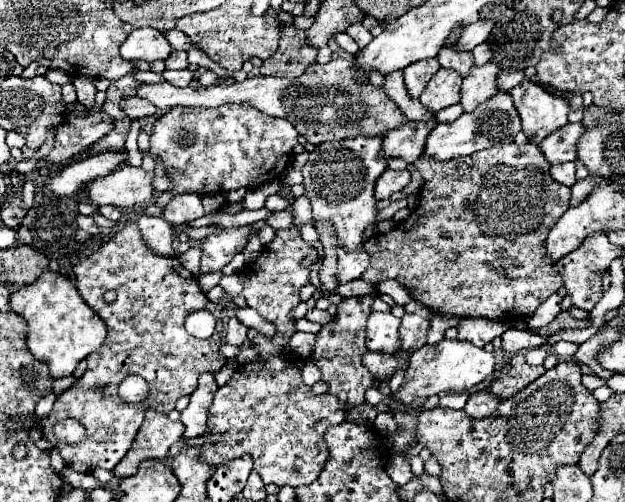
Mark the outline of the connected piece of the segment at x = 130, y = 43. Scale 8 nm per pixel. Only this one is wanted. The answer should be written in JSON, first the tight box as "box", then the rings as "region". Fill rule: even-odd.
{"box":[120,28,172,62],"region":[[[154,28],[132,30],[128,38],[120,44],[120,56],[128,62],[134,62],[134,60],[154,62],[158,58],[168,58],[170,52],[172,52],[172,46],[164,38],[164,34]]]}

